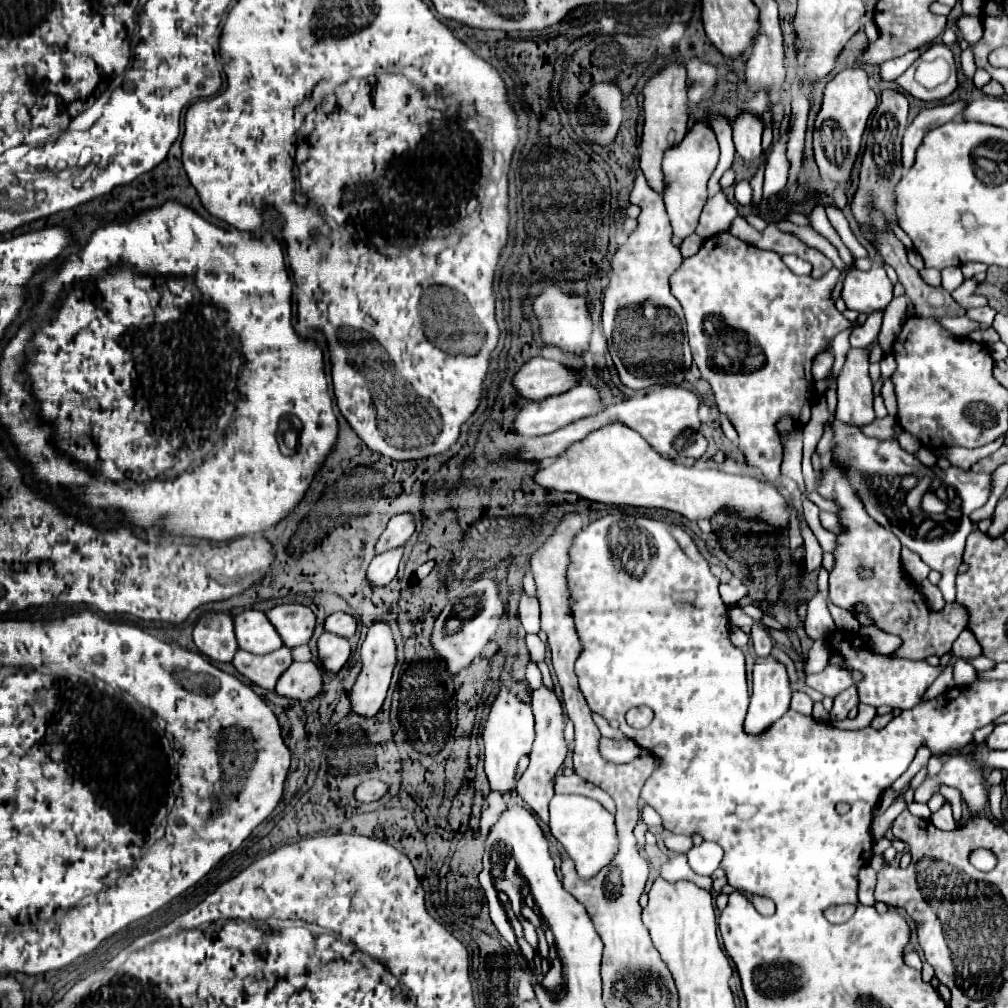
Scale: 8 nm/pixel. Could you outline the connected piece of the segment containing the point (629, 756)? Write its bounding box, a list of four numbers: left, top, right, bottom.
[600,738,638,764]

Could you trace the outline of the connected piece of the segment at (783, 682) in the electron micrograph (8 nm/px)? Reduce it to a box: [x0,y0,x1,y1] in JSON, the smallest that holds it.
[744,656,792,734]

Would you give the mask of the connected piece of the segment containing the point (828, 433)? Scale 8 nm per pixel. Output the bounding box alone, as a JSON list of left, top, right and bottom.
[816,421,833,457]

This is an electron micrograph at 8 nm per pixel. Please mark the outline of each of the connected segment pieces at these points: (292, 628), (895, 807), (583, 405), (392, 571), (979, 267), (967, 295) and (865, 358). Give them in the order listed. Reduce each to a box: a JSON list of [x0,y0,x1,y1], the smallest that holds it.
[[266,604,316,648],[871,783,909,840],[514,384,598,438],[366,548,402,588],[961,263,988,279],[952,280,986,310],[836,348,874,426]]

